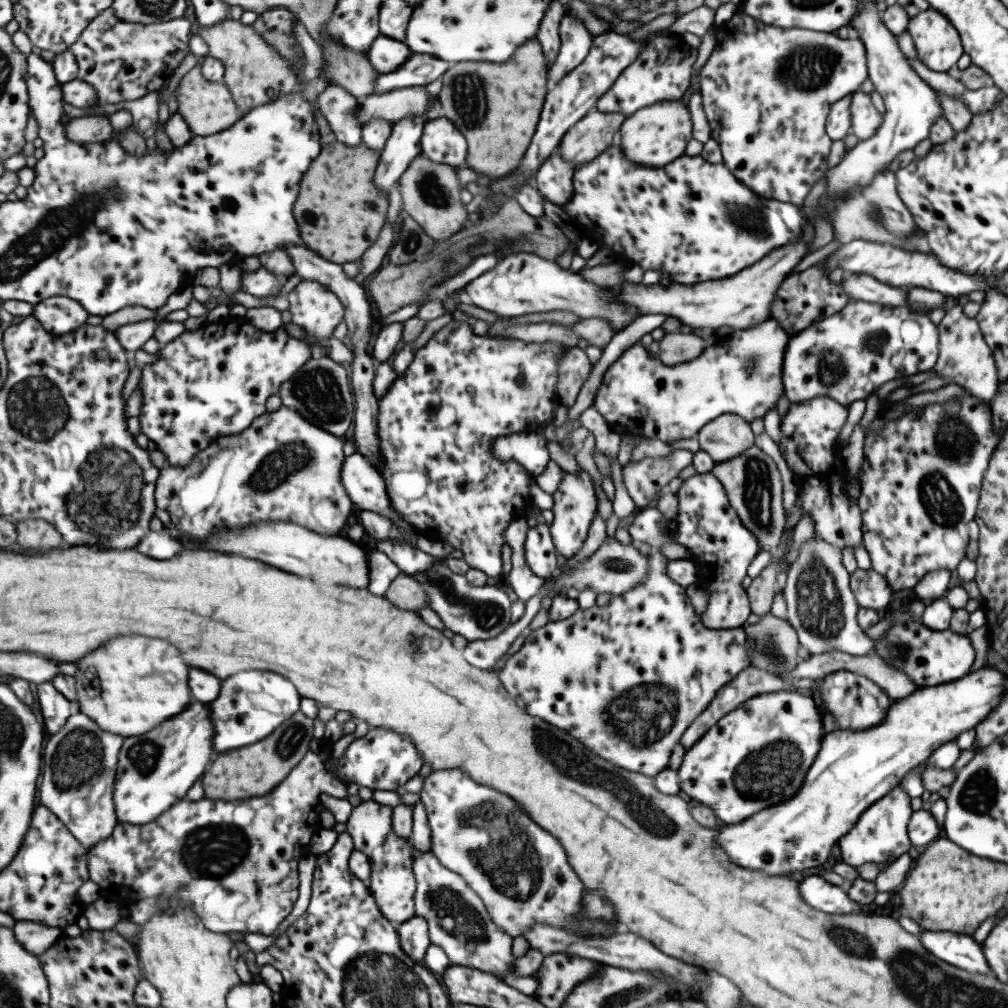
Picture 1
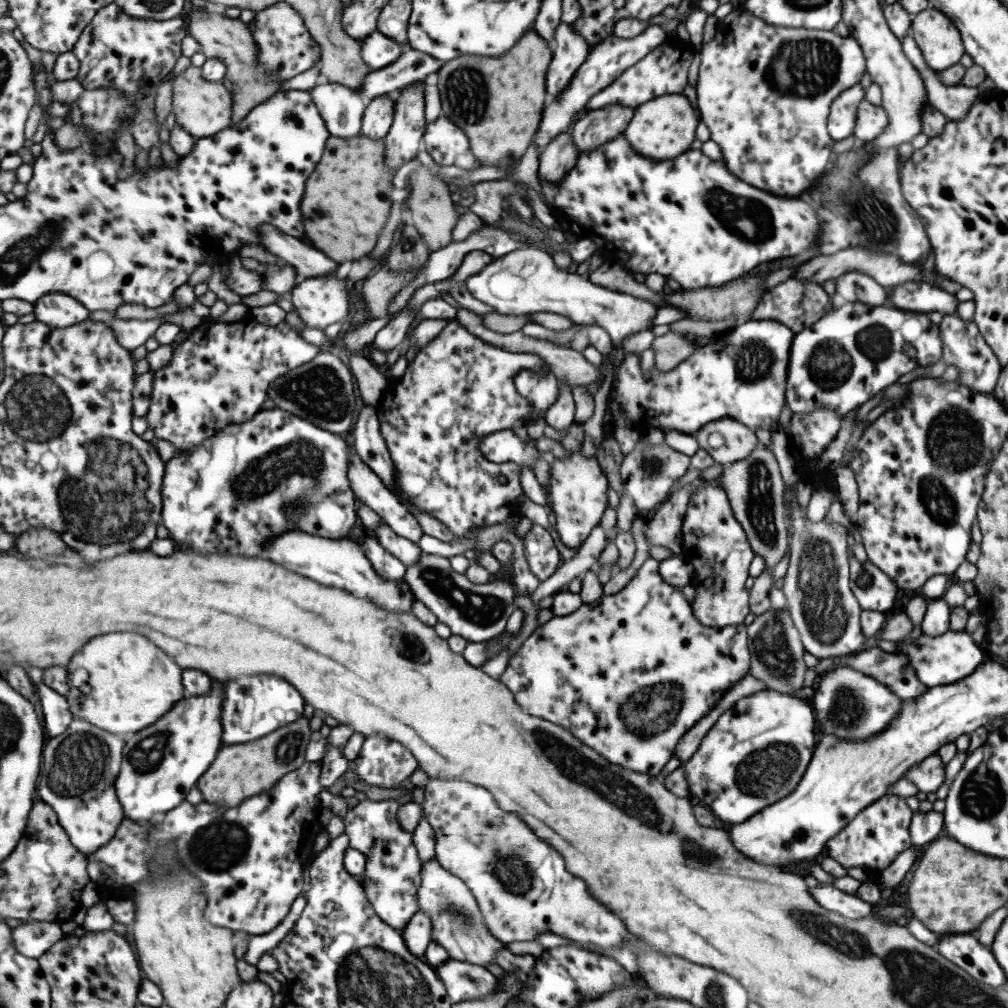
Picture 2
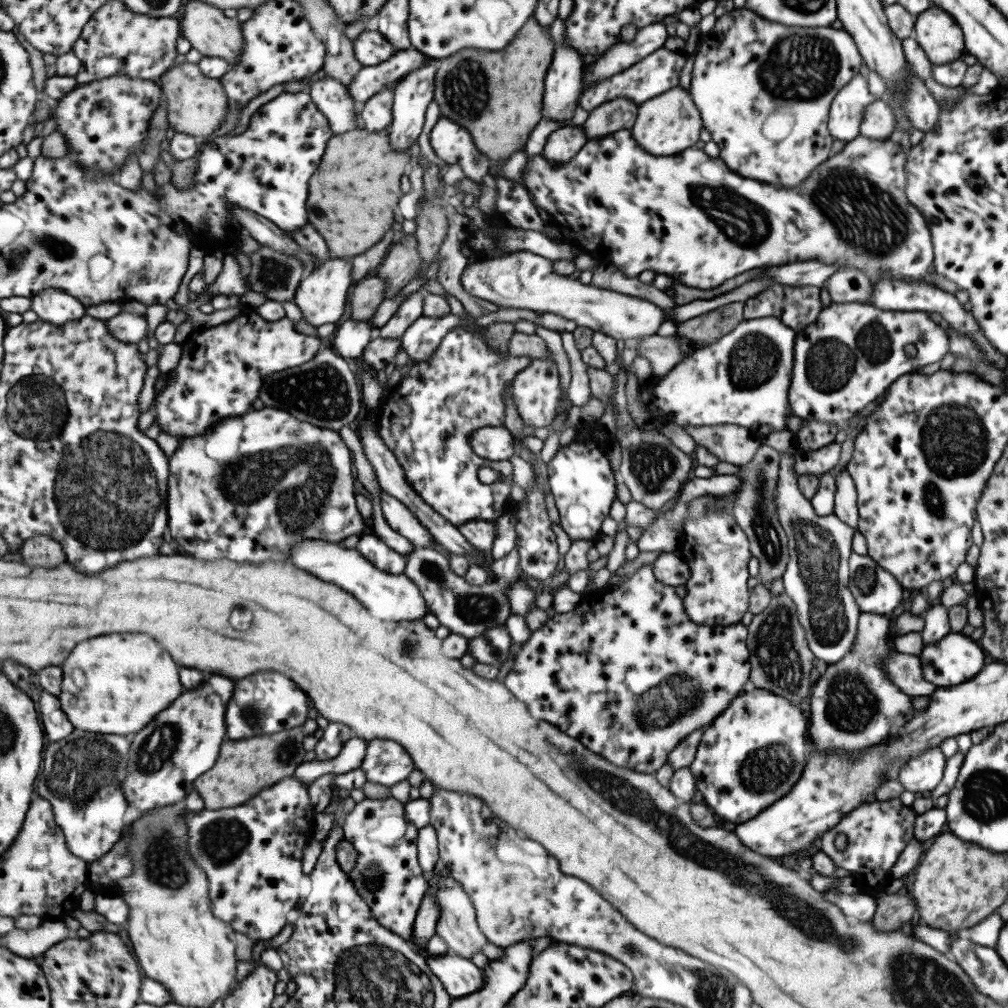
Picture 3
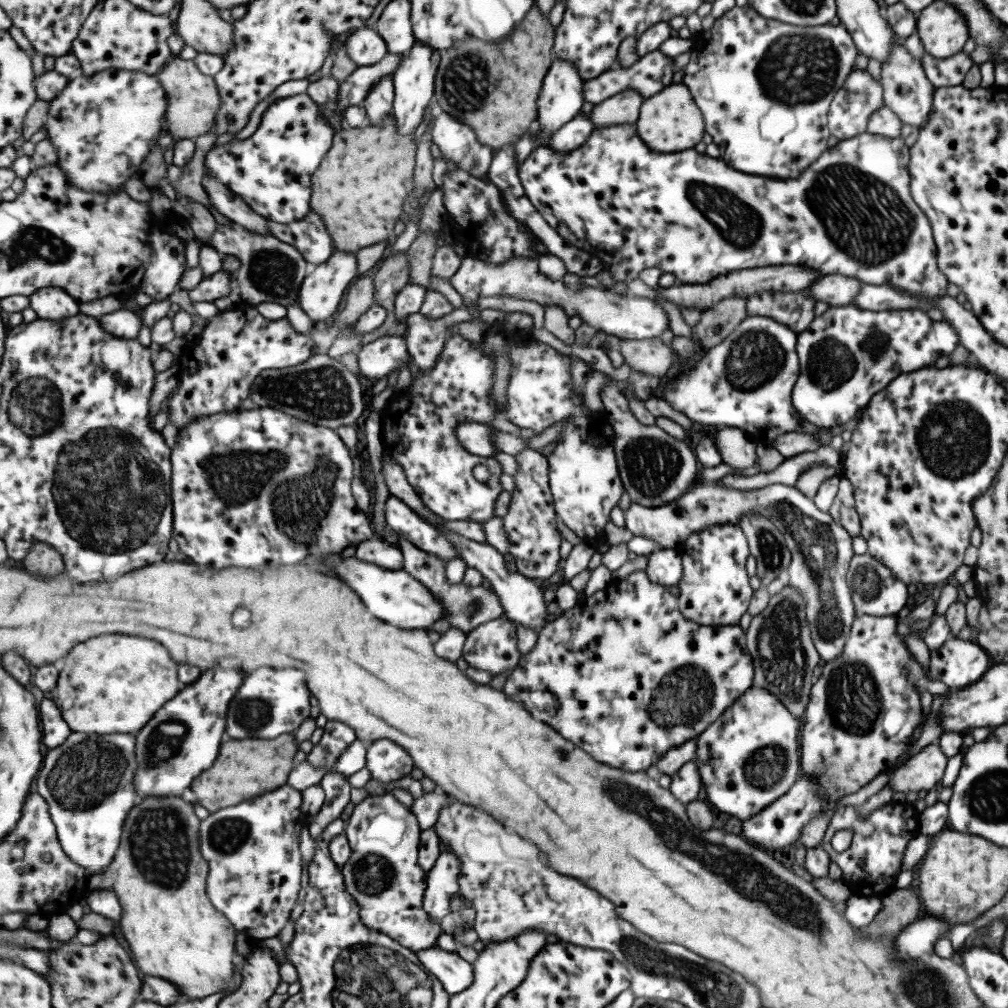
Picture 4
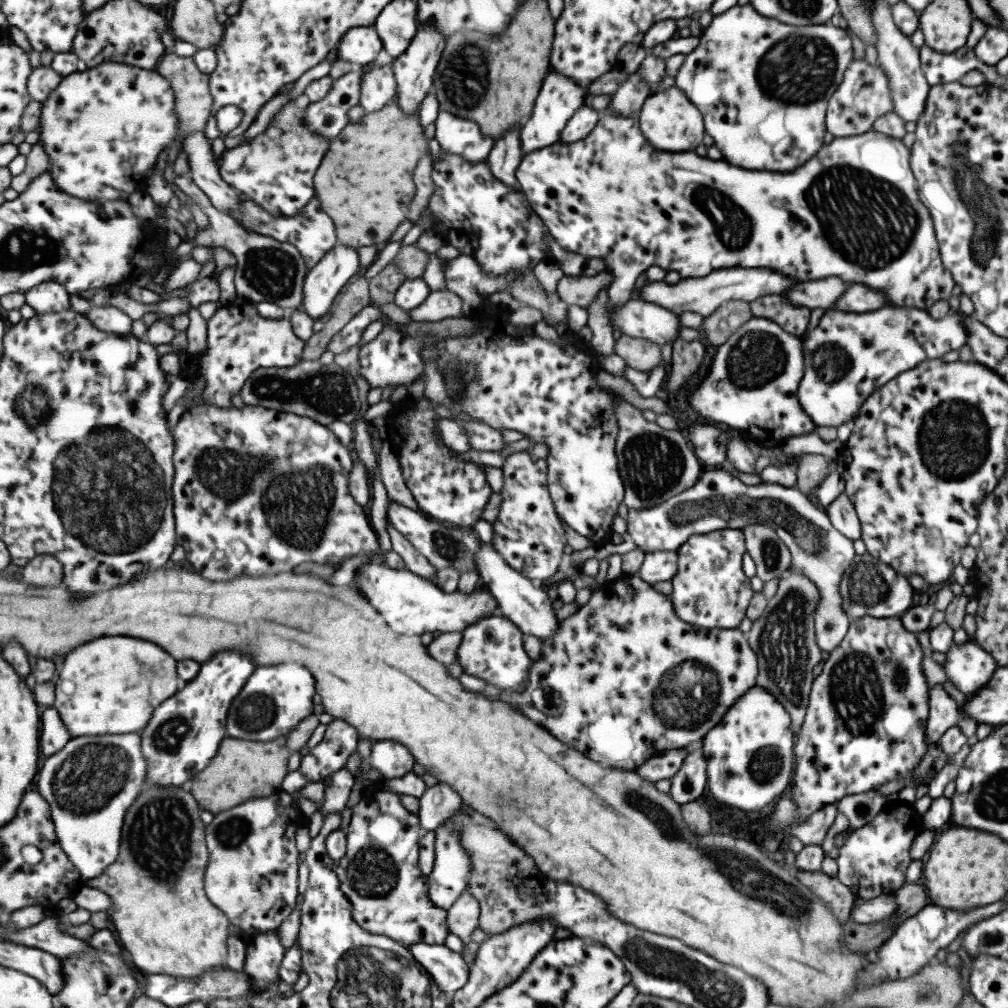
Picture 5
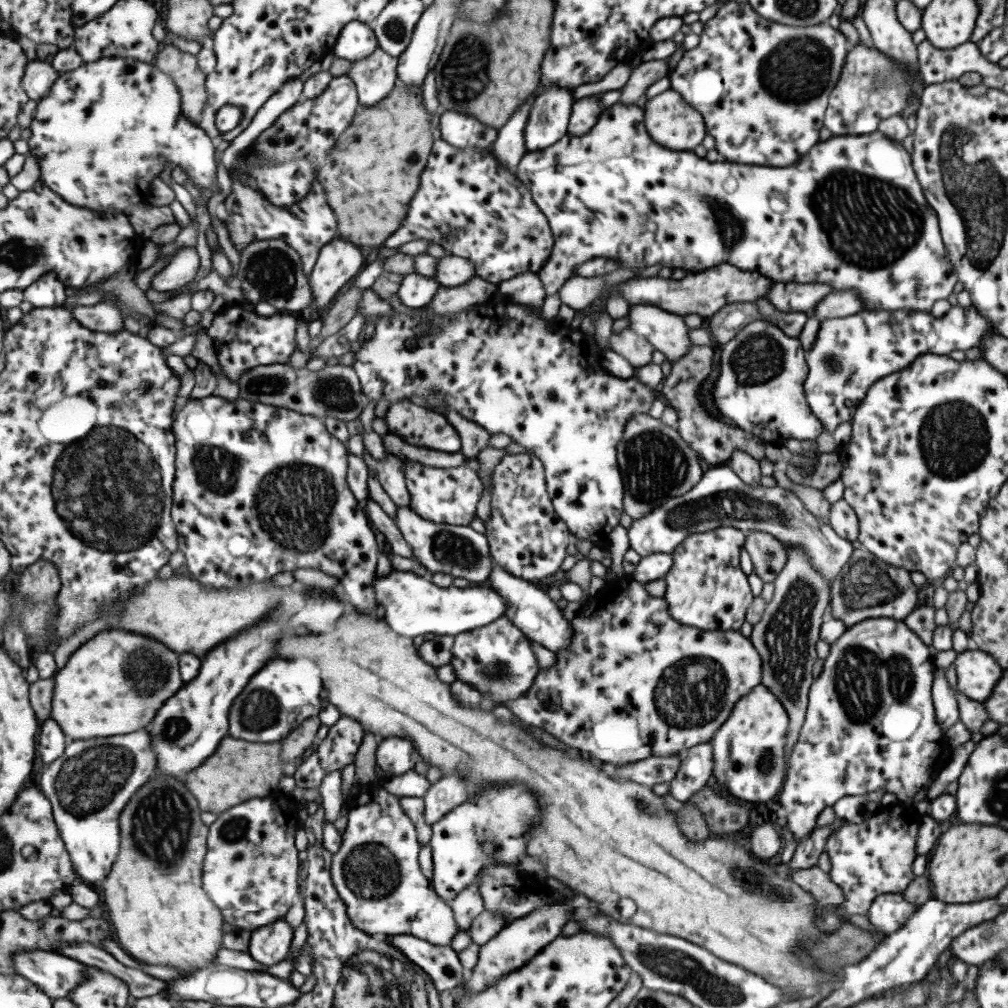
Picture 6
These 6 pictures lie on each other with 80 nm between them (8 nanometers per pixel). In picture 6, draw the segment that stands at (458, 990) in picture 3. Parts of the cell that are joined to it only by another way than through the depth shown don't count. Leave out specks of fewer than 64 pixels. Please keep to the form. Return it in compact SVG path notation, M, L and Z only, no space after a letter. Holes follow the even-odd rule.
M410 934L389 935L393 946L430 976L437 990L455 990L465 982L464 966L459 953L452 946L437 946Z

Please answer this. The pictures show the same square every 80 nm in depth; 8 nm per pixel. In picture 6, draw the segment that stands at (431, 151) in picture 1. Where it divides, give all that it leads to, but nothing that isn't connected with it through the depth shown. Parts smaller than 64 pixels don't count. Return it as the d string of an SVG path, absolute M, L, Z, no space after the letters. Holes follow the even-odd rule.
M446 110L439 123L441 138L460 149L467 147L491 149L498 137L496 128L488 127L473 115L456 110Z

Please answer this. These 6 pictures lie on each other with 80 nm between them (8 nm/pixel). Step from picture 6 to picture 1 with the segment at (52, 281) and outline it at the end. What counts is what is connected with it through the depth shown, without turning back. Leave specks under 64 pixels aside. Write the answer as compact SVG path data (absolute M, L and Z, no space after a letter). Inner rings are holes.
M57 296L35 305L34 316L57 336L72 333L89 320L89 312L73 298Z

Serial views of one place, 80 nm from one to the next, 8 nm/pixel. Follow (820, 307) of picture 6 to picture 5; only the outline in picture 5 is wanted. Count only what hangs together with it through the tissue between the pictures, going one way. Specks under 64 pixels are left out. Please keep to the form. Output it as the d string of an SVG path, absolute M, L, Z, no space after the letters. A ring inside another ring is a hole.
M853 284L839 296L835 306L831 309L845 313L861 313L863 311L879 310L879 308L891 307L885 301L885 297L879 291L873 291L865 286Z

